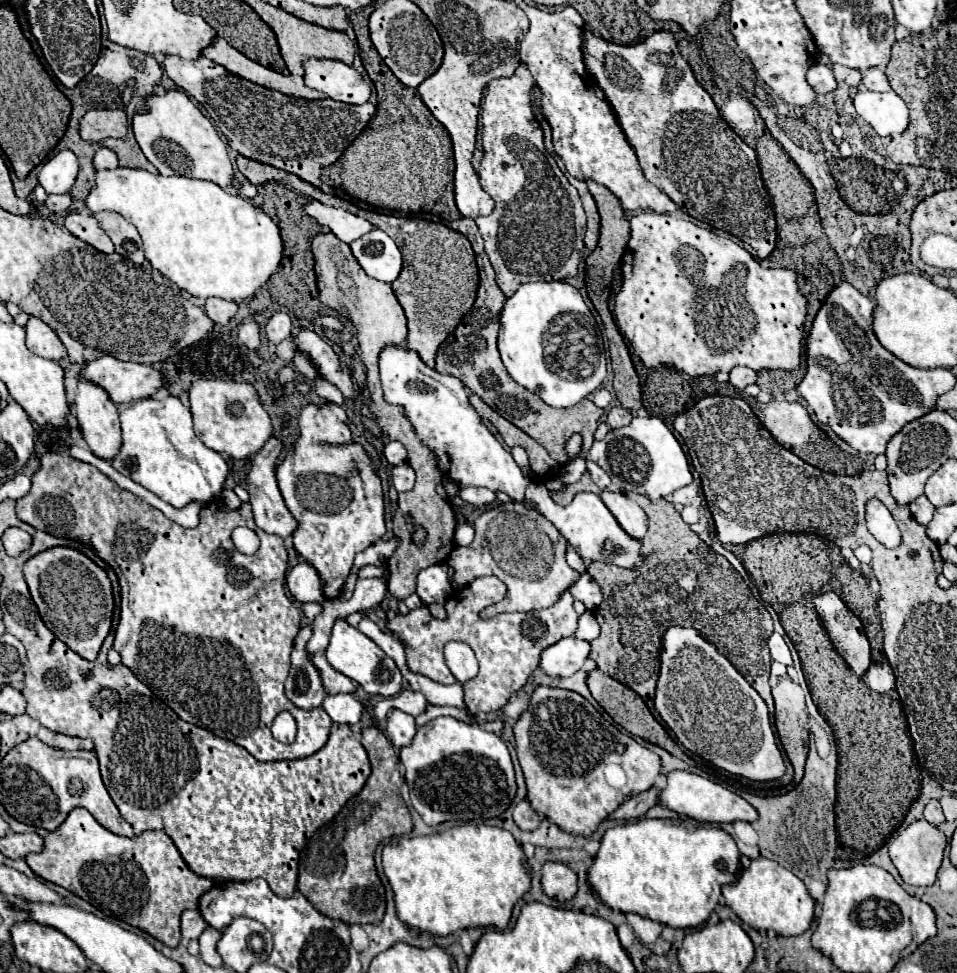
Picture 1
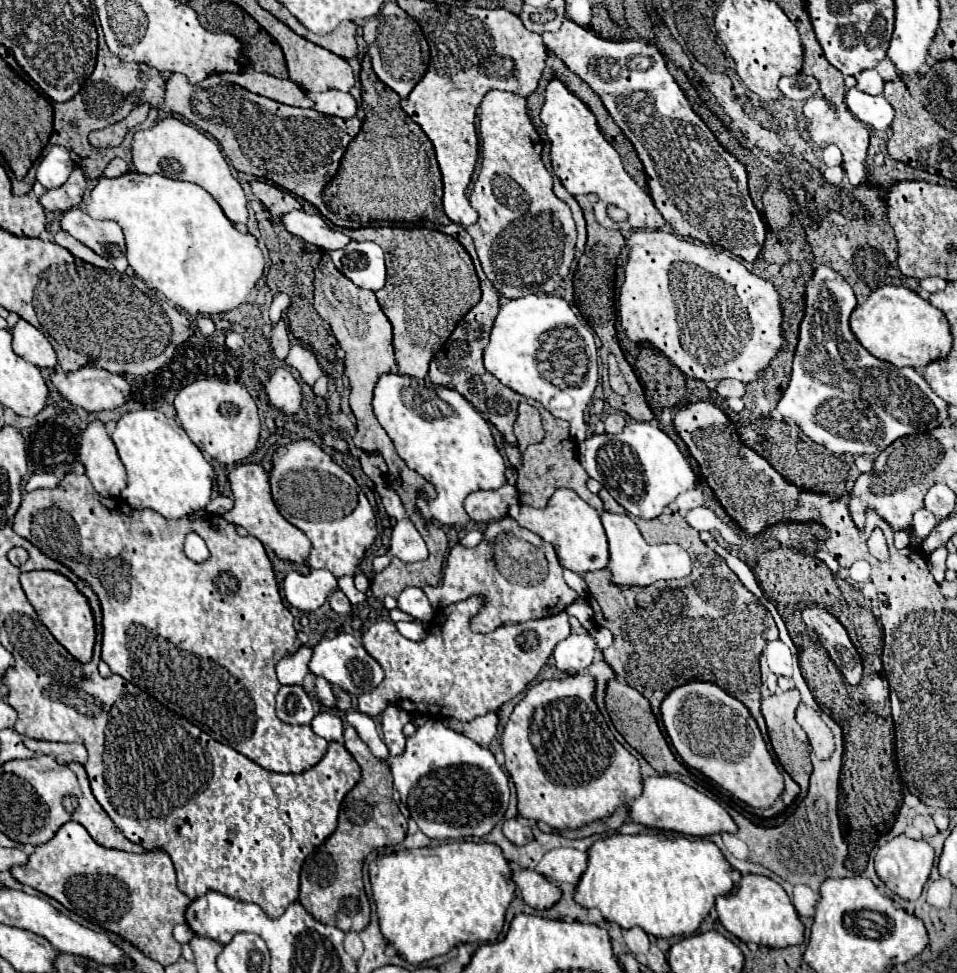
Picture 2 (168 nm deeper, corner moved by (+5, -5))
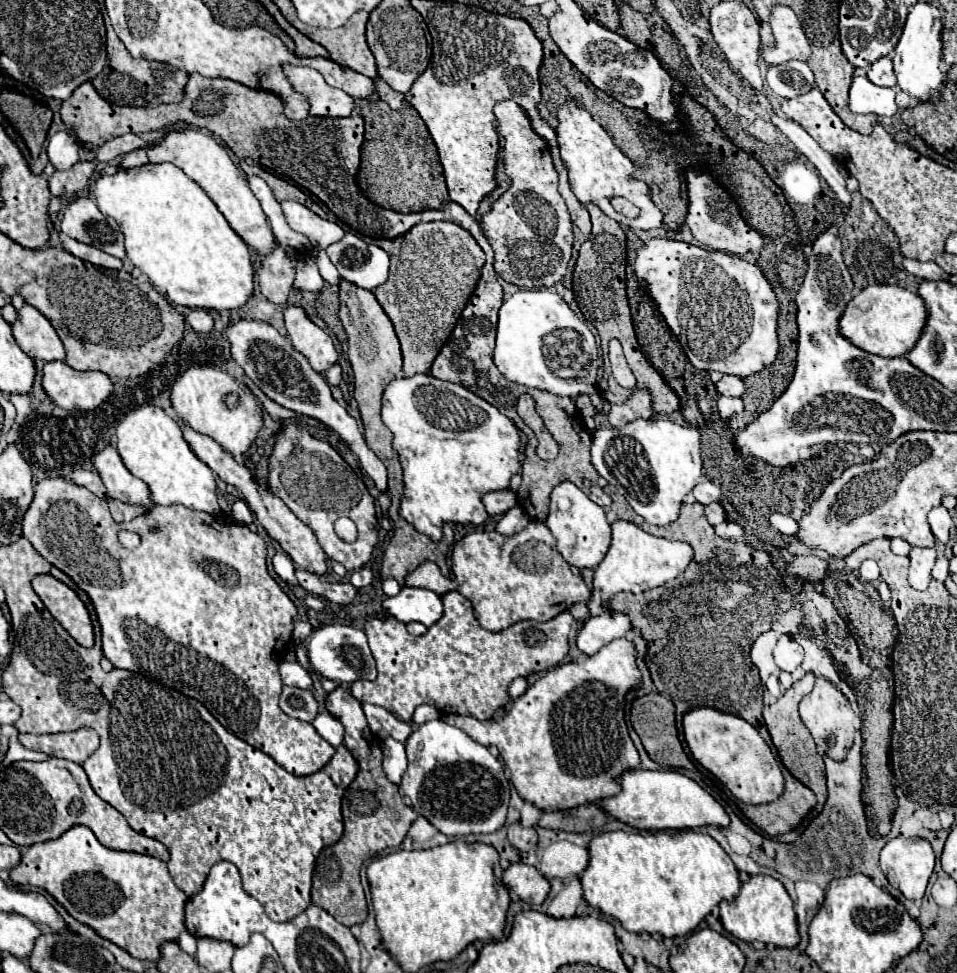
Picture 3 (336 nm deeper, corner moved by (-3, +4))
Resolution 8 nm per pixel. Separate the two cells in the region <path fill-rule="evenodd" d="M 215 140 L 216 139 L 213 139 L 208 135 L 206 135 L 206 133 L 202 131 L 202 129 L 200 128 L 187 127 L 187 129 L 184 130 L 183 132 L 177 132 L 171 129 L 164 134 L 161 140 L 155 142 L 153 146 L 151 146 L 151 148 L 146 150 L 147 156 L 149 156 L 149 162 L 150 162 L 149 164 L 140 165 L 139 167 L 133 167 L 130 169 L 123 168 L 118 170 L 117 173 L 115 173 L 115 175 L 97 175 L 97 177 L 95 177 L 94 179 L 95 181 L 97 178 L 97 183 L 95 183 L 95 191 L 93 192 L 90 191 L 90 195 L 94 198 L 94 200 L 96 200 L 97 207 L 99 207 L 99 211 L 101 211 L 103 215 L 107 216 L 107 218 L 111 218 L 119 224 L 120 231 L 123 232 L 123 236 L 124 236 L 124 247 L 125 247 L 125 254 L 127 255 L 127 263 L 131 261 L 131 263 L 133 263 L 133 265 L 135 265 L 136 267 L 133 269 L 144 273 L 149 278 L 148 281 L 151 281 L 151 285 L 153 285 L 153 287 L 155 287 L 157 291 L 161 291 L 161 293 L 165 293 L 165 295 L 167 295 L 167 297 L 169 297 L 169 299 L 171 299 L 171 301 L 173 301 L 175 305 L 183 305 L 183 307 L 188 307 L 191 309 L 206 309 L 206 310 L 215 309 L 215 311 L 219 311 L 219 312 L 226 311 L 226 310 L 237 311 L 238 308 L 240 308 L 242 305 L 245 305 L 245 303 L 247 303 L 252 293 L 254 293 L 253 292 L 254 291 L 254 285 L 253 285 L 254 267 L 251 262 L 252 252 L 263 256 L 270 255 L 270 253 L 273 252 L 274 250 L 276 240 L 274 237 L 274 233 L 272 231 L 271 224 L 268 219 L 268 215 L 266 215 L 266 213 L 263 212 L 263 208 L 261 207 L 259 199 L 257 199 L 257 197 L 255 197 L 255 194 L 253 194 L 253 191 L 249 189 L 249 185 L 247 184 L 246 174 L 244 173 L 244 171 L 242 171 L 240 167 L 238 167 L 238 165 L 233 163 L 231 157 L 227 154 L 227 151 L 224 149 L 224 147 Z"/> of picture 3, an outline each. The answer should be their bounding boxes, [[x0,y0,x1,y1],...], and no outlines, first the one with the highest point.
[[146,127,275,256],[90,162,254,312]]

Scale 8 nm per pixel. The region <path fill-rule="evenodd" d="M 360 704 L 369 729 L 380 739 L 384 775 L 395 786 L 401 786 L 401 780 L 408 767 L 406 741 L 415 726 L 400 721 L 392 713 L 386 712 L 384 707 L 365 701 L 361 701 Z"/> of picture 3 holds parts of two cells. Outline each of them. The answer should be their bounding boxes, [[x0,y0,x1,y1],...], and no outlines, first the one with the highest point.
[[360,701,414,744],[380,737,408,786]]

